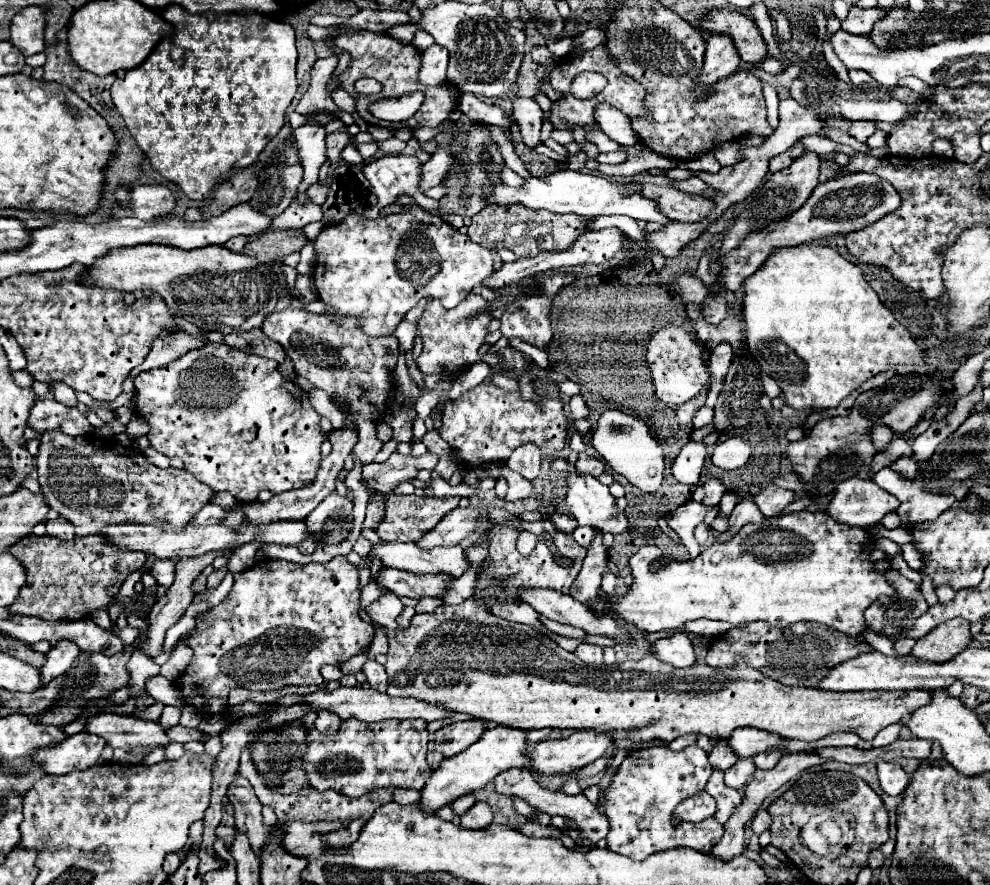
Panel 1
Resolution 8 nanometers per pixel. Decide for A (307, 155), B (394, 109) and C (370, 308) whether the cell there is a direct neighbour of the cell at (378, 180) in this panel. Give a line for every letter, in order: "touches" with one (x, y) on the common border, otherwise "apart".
A: apart
B: apart
C: touches (410, 198)

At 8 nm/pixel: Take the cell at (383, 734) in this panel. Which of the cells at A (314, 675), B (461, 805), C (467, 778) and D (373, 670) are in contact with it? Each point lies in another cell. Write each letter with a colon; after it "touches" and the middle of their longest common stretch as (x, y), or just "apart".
A: apart
B: apart
C: touches (426, 781)
D: apart

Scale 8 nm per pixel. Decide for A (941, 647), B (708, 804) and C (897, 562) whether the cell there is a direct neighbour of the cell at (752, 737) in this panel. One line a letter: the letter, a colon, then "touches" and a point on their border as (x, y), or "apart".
A: apart
B: apart
C: apart

